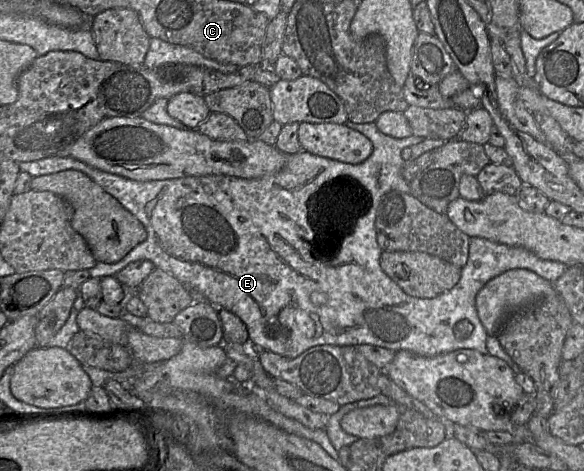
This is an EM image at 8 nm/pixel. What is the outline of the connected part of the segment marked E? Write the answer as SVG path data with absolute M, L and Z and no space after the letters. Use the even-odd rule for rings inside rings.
M348 120L345 124L349 128L365 135L373 144L372 154L362 163L344 163L301 150L299 153L286 155L286 162L281 170L257 179L242 179L228 175L206 175L153 181L135 181L119 175L101 171L85 164L84 162L66 156L50 156L36 161L21 162L18 163L18 165L20 171L29 173L31 177L48 175L69 169L77 170L89 177L104 191L112 195L144 226L147 236L143 242L139 243L123 259L116 263L109 264L97 262L93 268L88 270L90 277L104 278L108 276L115 276L120 270L132 262L138 260L149 260L155 265L156 269L163 270L174 276L191 292L200 296L202 298L201 300L206 300L215 307L226 309L238 316L247 327L249 341L259 351L268 350L283 357L293 359L308 349L320 345L356 346L370 344L390 349L395 352L407 350L414 354L426 357L432 357L459 349L475 349L481 354L488 354L486 346L488 333L479 319L475 306L476 295L479 290L494 277L516 268L533 271L537 275L554 284L554 282L564 273L568 266L558 261L541 259L533 252L523 247L508 246L481 237L470 237L467 262L462 268L459 282L452 289L434 298L417 298L406 294L383 272L380 267L380 256L383 251L377 243L375 219L379 203L386 193L390 191L400 191L409 194L411 192L410 182L407 182L402 175L405 161L401 157L401 152L404 148L416 145L425 139L415 135L411 135L406 138L391 137L383 134L377 128L375 122L354 123Z

